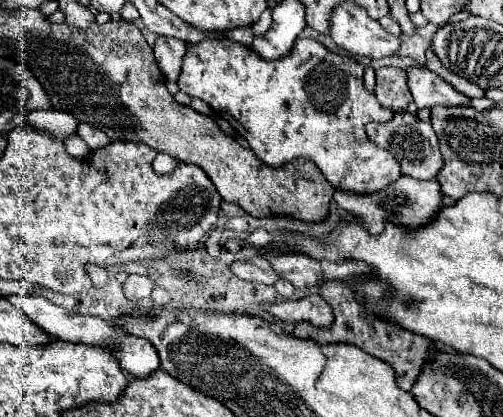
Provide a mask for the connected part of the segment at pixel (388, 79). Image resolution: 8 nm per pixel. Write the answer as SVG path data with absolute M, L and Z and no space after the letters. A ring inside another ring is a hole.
M378 68L376 70L376 90L378 102L394 112L404 112L412 96L406 86L406 74L400 68Z

